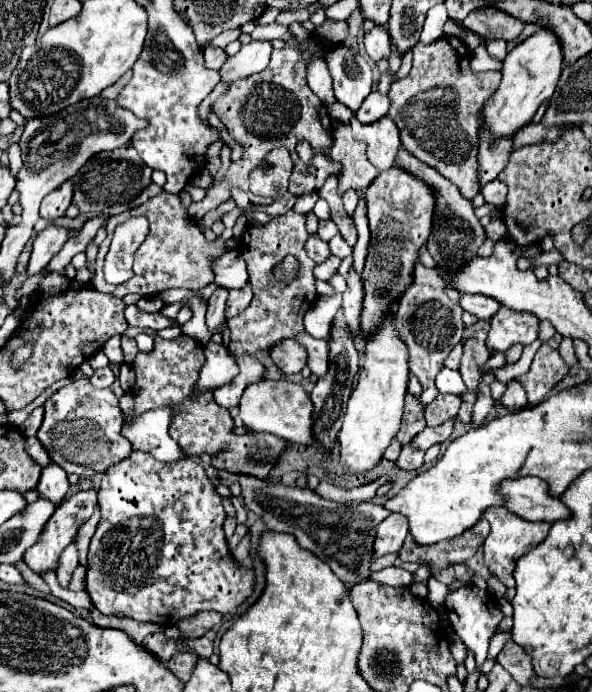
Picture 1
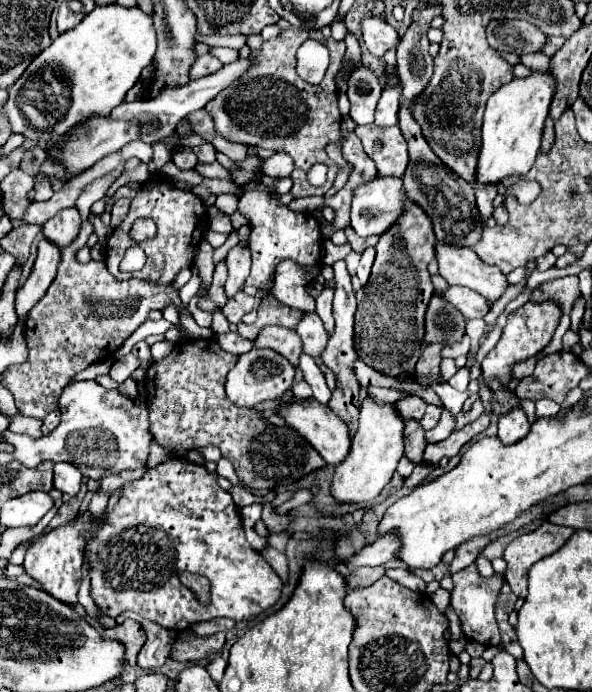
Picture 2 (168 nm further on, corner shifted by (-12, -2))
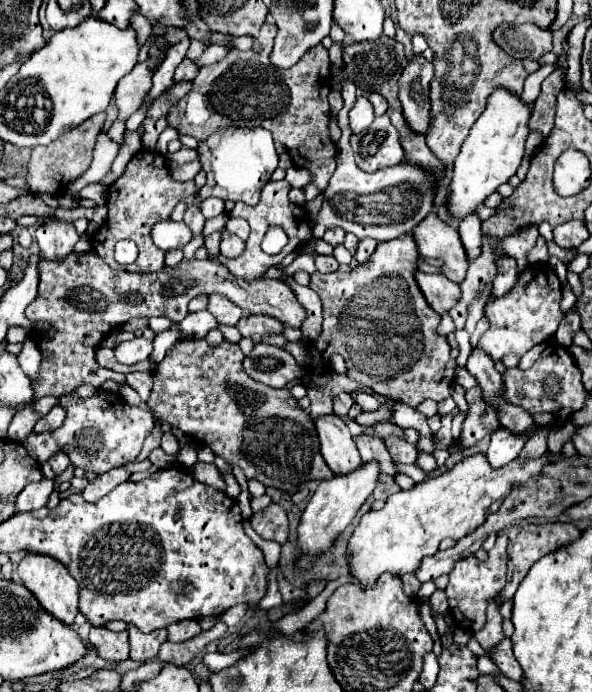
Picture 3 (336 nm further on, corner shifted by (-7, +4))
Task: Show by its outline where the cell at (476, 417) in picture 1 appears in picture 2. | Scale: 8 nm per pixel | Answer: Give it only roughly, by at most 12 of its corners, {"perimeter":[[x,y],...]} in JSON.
{"perimeter":[[556,303],[508,315],[482,359],[484,383],[510,383],[512,367],[538,355],[560,321]]}

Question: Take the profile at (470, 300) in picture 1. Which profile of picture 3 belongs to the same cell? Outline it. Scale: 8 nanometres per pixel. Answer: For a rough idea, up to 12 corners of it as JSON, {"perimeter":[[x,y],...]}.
{"perimeter":[[441,273],[415,275],[431,309],[455,307],[461,285]]}

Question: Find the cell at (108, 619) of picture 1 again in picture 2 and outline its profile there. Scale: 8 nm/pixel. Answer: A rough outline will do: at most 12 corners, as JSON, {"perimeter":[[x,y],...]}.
{"perimeter":[[136,621],[102,629],[102,639],[126,647],[124,661],[136,665],[144,629]]}

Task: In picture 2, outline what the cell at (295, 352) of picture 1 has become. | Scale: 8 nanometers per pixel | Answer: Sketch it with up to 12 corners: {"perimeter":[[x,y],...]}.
{"perimeter":[[264,327],[254,345],[284,355],[298,365],[302,343],[296,331]]}

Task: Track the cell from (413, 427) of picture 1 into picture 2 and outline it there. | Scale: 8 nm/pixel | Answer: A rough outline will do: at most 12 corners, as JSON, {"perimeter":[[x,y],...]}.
{"perimeter":[[418,421],[404,423],[404,457],[420,463],[426,439]]}

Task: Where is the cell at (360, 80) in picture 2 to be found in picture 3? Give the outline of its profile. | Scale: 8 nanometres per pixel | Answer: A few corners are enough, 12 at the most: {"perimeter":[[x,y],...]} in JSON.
{"perimeter":[[359,95],[349,111],[351,131],[367,129],[375,119],[373,105]]}

